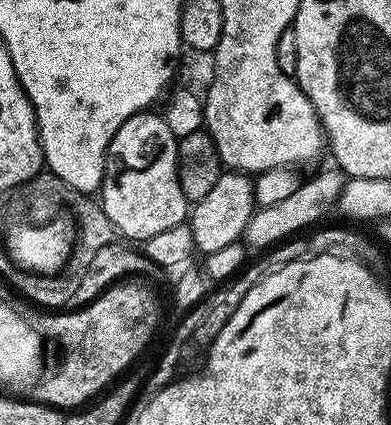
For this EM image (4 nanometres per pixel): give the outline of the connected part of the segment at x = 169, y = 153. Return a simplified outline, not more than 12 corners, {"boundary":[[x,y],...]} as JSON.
{"boundary":[[161,113],[124,120],[100,203],[134,244],[188,218],[179,139]]}

